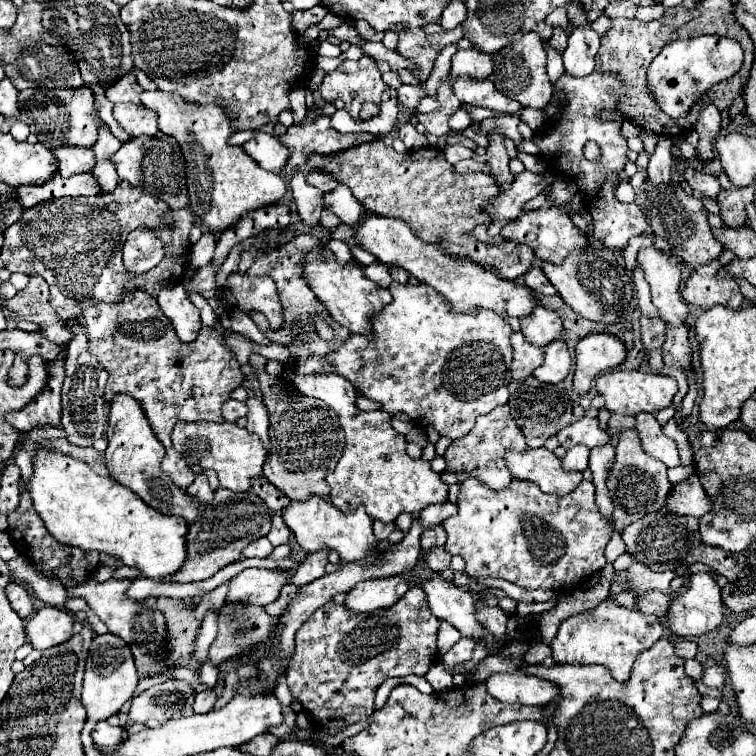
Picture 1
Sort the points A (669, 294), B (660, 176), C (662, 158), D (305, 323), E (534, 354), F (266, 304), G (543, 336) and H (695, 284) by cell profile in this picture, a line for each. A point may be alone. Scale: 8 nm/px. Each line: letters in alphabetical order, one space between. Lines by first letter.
A
B C
D
E
F
G
H

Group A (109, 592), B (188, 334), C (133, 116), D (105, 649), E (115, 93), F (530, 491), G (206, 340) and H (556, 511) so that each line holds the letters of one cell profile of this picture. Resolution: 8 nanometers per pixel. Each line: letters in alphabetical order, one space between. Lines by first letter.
A
B
C
D
E
F H
G

